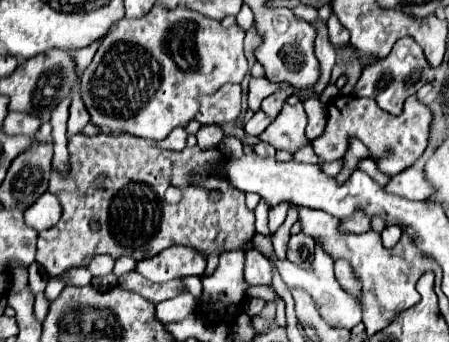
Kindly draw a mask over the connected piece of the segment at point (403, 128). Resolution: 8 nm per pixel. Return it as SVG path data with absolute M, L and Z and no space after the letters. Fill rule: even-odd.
M338 95L328 103L328 123L324 133L312 141L314 153L320 161L336 161L348 149L348 139L358 137L372 153L376 165L386 175L396 175L408 167L412 167L428 147L428 131L432 123L432 111L420 103L416 97L408 97L402 115L388 117L388 113L380 113L376 101L360 99L352 95ZM388 153L388 157L384 157Z

